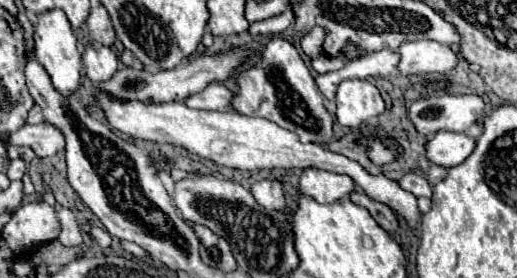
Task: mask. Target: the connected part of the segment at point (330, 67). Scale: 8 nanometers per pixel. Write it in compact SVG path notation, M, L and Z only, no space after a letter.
M320 55L318 59L314 59L312 63L312 69L316 73L328 73L328 71L336 71L336 69L342 69L346 65L344 59L340 57L330 57L330 55Z

